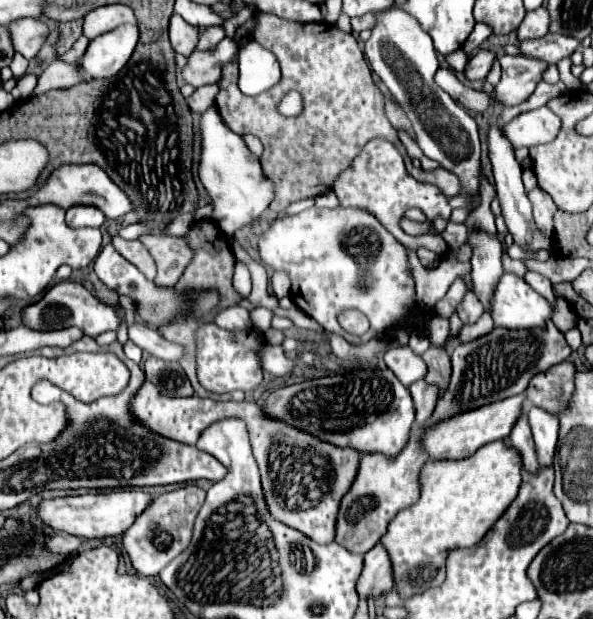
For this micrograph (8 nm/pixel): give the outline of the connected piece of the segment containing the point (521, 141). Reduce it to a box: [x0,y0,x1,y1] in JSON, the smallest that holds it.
[505,107,561,149]

